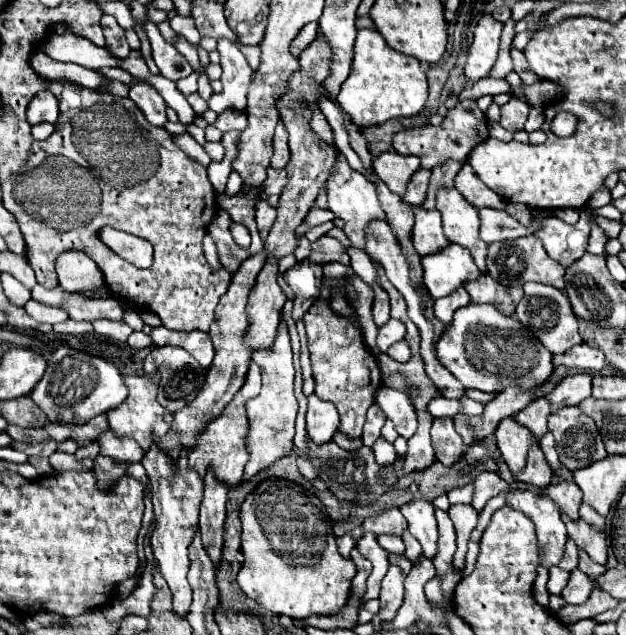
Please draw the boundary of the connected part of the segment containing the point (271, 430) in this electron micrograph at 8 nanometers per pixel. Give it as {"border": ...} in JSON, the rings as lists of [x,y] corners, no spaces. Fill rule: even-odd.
{"border":[[[284,318],[280,320],[280,328],[276,334],[276,340],[272,346],[256,350],[252,354],[252,360],[260,366],[262,372],[262,390],[256,398],[248,400],[248,420],[250,420],[250,432],[246,438],[246,446],[250,450],[250,460],[244,468],[244,480],[250,480],[260,470],[274,464],[278,458],[288,454],[292,450],[292,436],[294,436],[294,420],[298,412],[298,402],[294,398],[294,366],[292,366],[292,350],[290,350],[290,336]]]}

